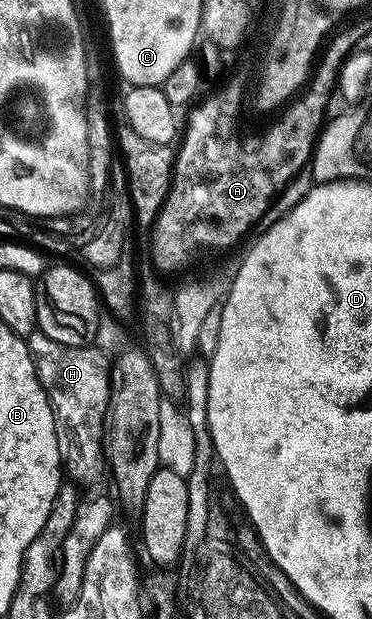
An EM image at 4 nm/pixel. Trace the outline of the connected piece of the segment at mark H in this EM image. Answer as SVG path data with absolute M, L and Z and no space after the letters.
M38 329L26 336L26 340L35 358L39 384L45 389L55 411L55 432L59 438L59 452L66 478L76 479L71 480L76 484L94 484L99 479L98 475L105 471L103 422L111 392L108 368L105 363L103 367L98 353L91 347L61 345Z

